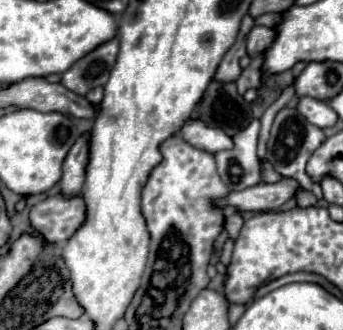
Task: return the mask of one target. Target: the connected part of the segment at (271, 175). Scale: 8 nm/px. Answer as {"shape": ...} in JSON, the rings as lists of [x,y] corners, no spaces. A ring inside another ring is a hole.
{"shape":[[[263,159],[261,179],[263,179],[263,183],[277,183],[277,181],[283,181],[285,177],[281,177],[281,173],[277,173],[277,171],[273,169],[273,165],[269,165],[269,161],[267,161],[267,159]]]}

